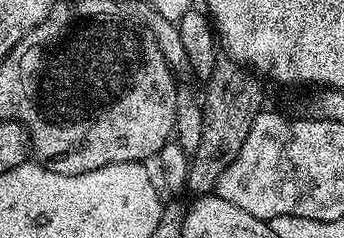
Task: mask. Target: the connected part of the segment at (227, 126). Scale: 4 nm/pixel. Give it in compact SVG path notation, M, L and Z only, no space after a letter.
M231 61L217 62L211 79L207 80L208 92L204 99L202 95L202 141L198 141L198 149L191 152L188 160L186 187L189 192L193 191L193 196L209 194L216 188L222 173L226 173L238 149L242 149L242 141L246 141L246 133L250 133L250 125L260 116L265 106L264 91L259 82L261 80L251 70Z

